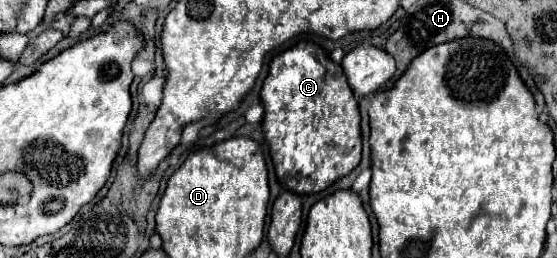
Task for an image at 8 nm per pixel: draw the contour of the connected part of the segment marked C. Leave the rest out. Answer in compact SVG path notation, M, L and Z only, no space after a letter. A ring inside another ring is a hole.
M301 41L301 43L297 43L295 47L287 49L283 55L277 55L277 57L271 61L271 65L269 65L269 75L265 77L265 83L263 83L263 89L261 89L261 103L263 103L263 109L265 109L265 113L263 113L263 135L265 135L265 141L267 141L267 145L269 145L269 155L271 155L273 165L275 165L277 179L279 179L289 191L293 191L293 193L297 193L297 195L319 193L319 191L327 189L329 185L333 185L337 179L349 175L349 173L359 165L359 161L361 161L361 129L359 129L361 117L359 117L357 99L355 99L355 95L351 93L351 87L349 87L349 83L347 83L347 77L345 77L341 65L333 63L333 61L329 59L329 55L327 55L321 47L317 47L315 43L305 43L305 41Z

